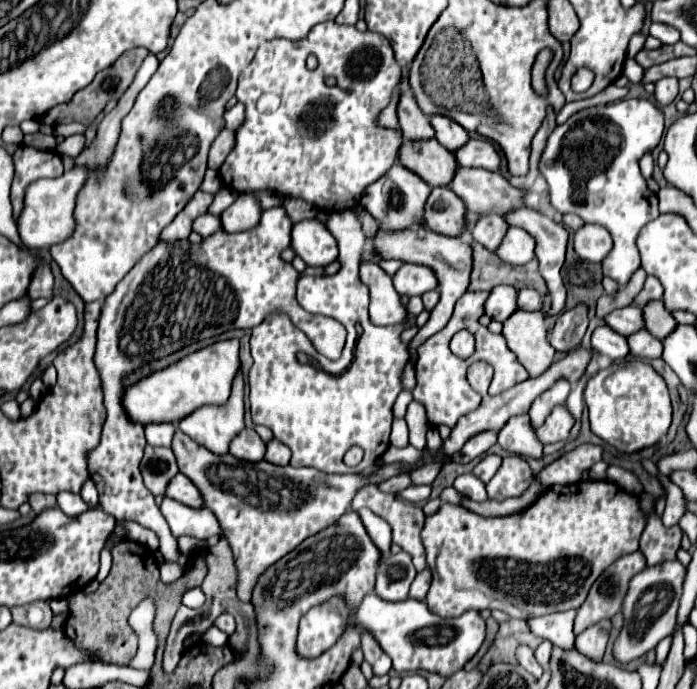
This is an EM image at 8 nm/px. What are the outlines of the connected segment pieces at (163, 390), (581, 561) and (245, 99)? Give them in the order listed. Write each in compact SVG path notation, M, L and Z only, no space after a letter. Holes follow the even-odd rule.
M238 340L216 342L200 352L194 352L180 362L168 366L166 370L154 372L152 376L140 380L134 386L128 386L122 398L122 404L132 420L140 420L142 424L150 422L170 422L178 424L190 412L206 406L206 404L226 404L232 392L232 382L238 372Z
M580 480L578 484L552 486L536 504L510 516L486 518L462 506L442 504L436 514L426 518L422 528L422 544L432 572L426 604L430 612L442 618L456 618L468 610L494 610L494 606L512 618L532 618L580 608L604 568L616 558L638 550L642 530L644 516L638 500L608 480Z
M334 20L332 22L322 22L318 26L314 26L310 30L310 34L302 40L286 40L286 38L274 38L274 40L266 40L264 44L258 46L258 52L254 56L254 60L250 62L250 66L246 66L238 78L238 90L236 90L236 98L238 102L242 102L246 106L246 120L244 124L240 126L240 130L236 132L236 146L234 150L228 154L226 162L222 164L220 168L220 176L222 176L222 182L224 186L236 190L238 194L242 192L256 192L256 190L270 190L270 192L276 192L280 196L288 196L288 198L302 198L306 200L308 204L312 204L314 208L318 210L324 210L324 212L336 212L336 210L350 210L352 206L358 206L360 198L362 198L362 192L374 184L376 180L380 180L388 168L394 164L394 158L398 154L398 146L402 142L402 136L398 132L392 132L392 130L384 130L384 128L378 128L376 126L376 116L380 114L382 108L386 108L386 104L390 102L392 98L392 90L398 86L400 82L400 66L394 58L394 52L392 52L392 46L390 42L382 36L382 34L374 34L374 32L360 32L356 30L354 26L340 26L336 24ZM314 54L318 58L318 68L312 72L306 68L306 58ZM358 54L358 66L352 64L352 58ZM326 76L332 76L336 78L336 86L326 86L324 78Z

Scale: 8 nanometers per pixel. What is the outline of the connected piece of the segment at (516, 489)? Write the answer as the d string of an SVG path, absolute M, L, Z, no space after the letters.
M504 456L500 470L496 472L494 480L486 484L486 492L490 500L508 500L522 496L530 484L536 480L532 474L530 464L522 456Z

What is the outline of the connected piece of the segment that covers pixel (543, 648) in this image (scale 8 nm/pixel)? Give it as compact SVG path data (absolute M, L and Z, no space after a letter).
M544 640L544 642L542 642L542 644L538 646L538 648L536 648L536 660L540 662L540 666L542 666L542 668L546 668L546 666L550 664L550 656L552 656L552 648L554 648L554 646L550 644L550 640L548 640L548 642Z

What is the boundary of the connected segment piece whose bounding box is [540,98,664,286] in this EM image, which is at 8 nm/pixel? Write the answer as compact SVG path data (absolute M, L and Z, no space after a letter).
M644 98L586 108L566 124L556 126L546 142L540 172L550 186L550 200L558 212L578 214L584 222L604 226L614 240L612 252L602 260L604 276L626 286L640 268L636 236L658 212L658 198L640 174L640 158L652 152L664 134L664 112Z

